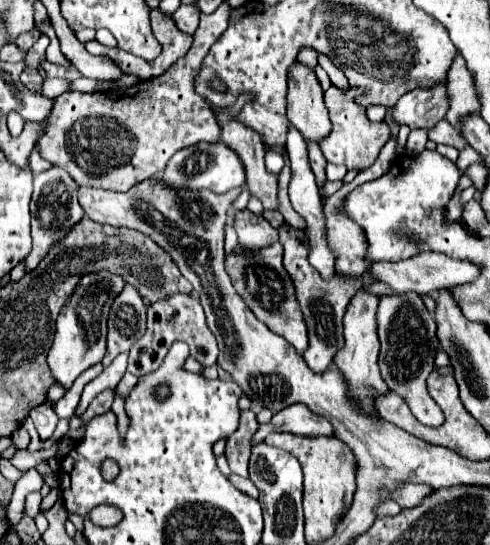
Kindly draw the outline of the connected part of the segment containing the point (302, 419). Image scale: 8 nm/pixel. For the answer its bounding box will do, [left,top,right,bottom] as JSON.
[250,404,334,446]

